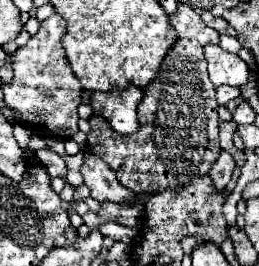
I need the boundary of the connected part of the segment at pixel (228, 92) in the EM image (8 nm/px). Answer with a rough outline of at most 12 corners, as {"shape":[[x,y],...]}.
{"shape":[[217,87],[219,105],[241,95],[239,87]]}

